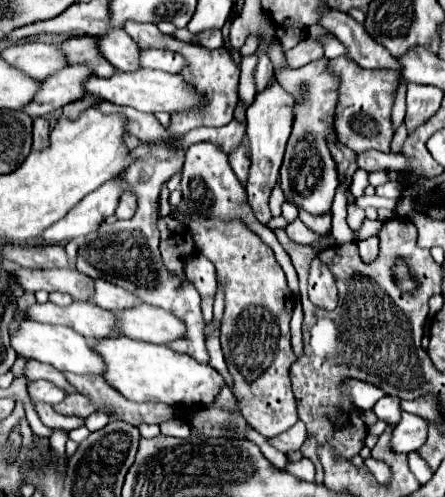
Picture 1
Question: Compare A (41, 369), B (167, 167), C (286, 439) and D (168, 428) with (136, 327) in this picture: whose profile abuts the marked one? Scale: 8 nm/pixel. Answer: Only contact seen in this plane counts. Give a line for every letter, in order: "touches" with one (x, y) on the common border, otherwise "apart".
A: apart
B: touches (173, 315)
C: apart
D: apart

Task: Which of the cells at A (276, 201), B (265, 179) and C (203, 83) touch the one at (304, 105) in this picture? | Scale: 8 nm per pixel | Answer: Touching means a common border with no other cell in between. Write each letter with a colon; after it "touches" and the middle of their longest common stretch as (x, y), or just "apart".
A: touches (282, 189)
B: touches (292, 123)
C: apart

